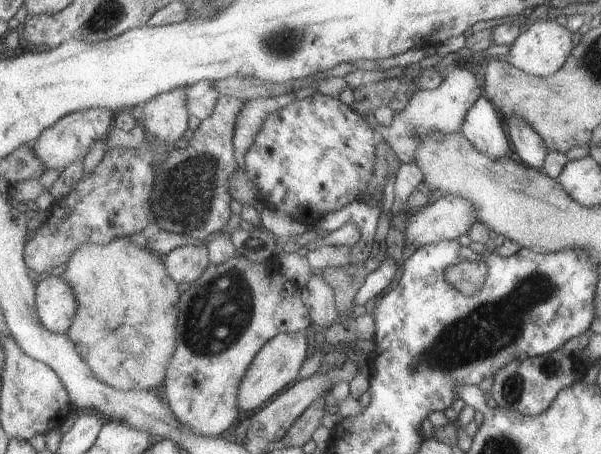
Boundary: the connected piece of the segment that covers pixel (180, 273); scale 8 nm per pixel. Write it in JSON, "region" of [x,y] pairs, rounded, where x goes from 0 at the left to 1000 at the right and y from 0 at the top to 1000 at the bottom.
{"region":[[[309,540],[295,546],[278,562],[275,584],[286,612],[295,623],[314,623],[318,630],[324,617],[333,617],[341,606],[344,590],[353,581],[351,555],[344,540]]]}

